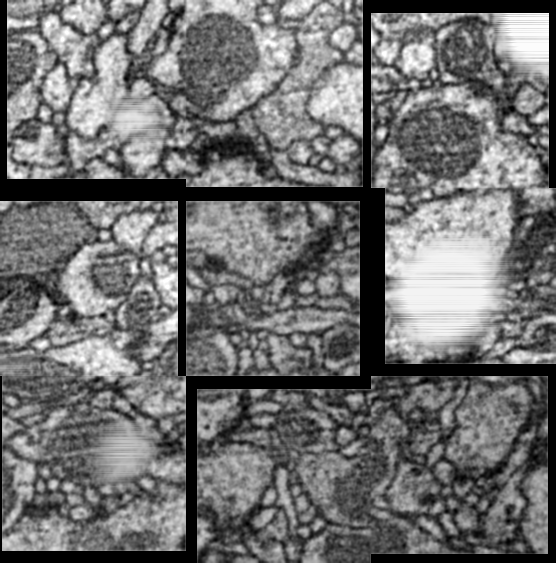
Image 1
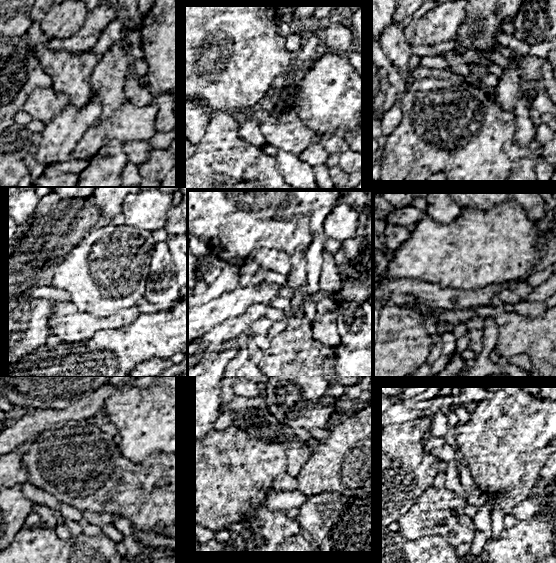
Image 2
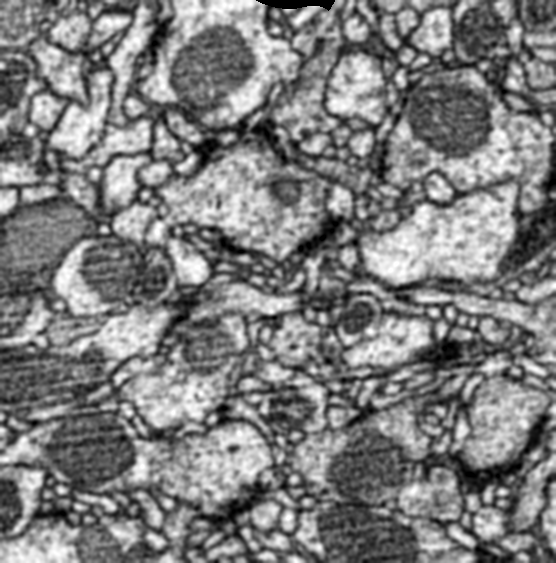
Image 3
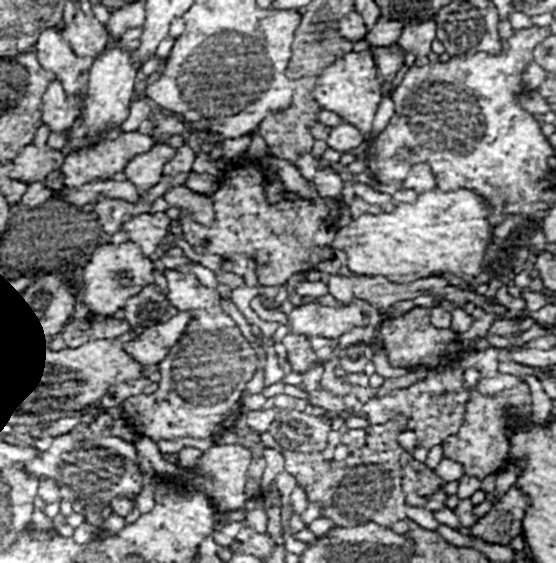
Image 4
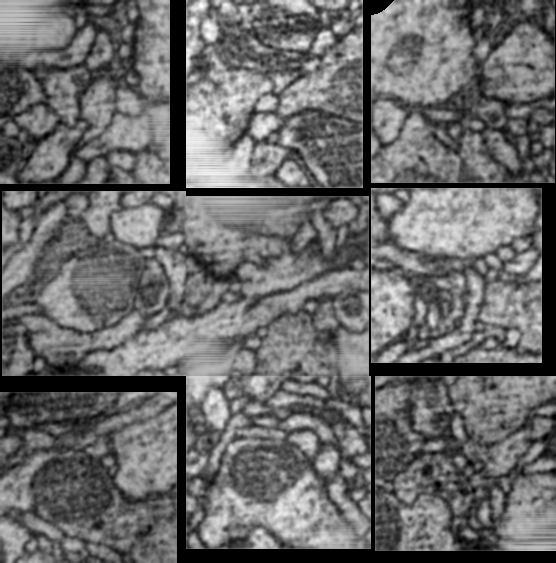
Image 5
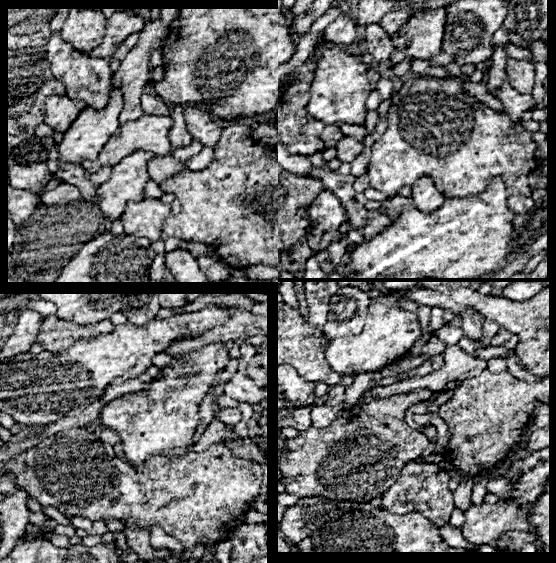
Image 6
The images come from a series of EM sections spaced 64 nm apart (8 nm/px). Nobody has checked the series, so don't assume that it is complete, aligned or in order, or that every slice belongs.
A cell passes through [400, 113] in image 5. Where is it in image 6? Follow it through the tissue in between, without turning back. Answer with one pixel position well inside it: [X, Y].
[206, 129]

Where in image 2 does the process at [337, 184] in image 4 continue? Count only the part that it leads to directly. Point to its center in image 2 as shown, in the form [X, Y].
[341, 224]

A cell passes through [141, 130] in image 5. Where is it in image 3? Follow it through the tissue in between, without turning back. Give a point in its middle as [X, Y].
[138, 140]

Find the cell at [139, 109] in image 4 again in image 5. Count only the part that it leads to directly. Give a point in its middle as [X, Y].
[128, 102]

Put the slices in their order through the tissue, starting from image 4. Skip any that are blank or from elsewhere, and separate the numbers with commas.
4, 1, 3, 6, 2, 5

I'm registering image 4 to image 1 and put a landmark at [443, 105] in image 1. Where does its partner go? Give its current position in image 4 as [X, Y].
[446, 80]

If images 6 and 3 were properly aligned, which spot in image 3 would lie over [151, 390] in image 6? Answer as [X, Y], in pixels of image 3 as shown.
[168, 369]

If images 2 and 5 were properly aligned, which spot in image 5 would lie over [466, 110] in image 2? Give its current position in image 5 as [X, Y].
[282, 465]

